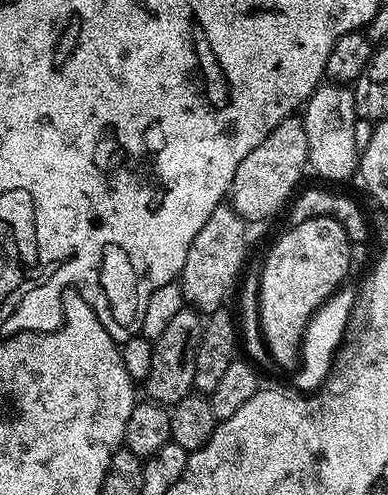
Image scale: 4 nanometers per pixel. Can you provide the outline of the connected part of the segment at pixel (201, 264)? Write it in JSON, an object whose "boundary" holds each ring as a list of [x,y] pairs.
{"boundary":[[[223,203],[199,227],[199,235],[189,244],[187,259],[181,268],[179,284],[182,298],[192,308],[208,315],[226,304],[225,296],[237,281],[237,272],[245,261],[245,229],[247,223],[228,204]]]}

